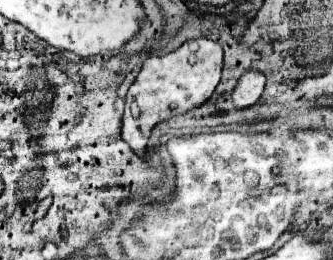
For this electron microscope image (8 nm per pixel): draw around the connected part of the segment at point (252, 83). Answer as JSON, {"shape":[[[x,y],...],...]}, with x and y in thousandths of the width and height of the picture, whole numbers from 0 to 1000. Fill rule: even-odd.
{"shape":[[[742,265],[706,342],[700,342],[700,404],[712,419],[730,419],[730,412],[748,412],[748,404],[766,404],[790,358],[790,335],[796,335],[796,288],[778,281],[778,273],[760,273],[760,265]]]}

